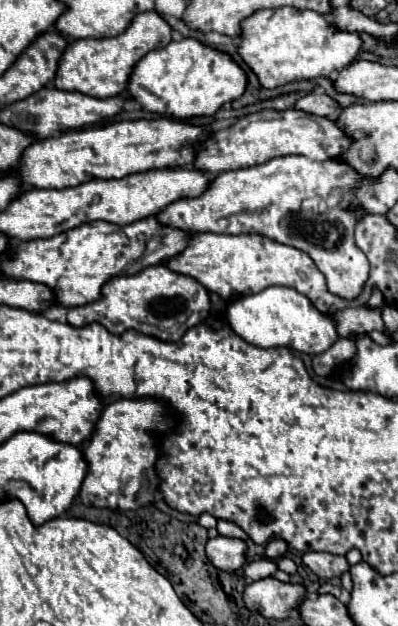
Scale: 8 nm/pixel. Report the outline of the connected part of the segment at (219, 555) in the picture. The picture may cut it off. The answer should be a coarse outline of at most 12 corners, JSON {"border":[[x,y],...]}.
{"border":[[216,536],[208,560],[224,572],[246,564],[246,542]]}

